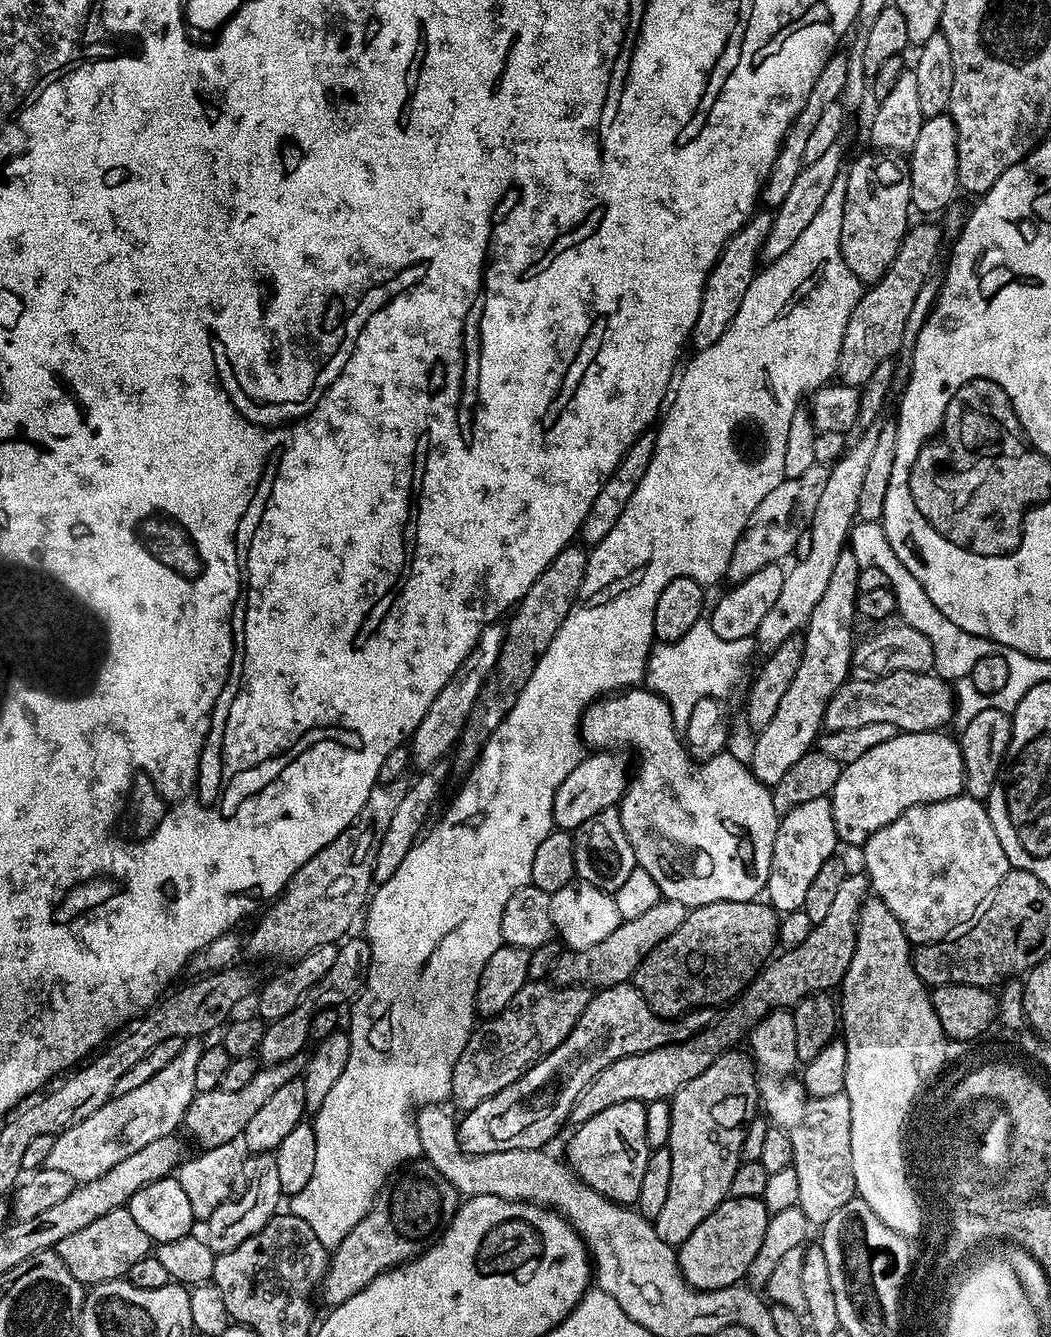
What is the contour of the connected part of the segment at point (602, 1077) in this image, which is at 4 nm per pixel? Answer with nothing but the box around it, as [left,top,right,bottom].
[571,870,869,1125]

